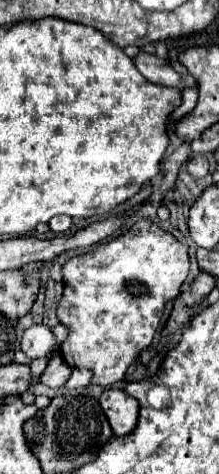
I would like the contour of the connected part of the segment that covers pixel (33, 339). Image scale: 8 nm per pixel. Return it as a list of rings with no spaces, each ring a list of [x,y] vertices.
[[[35,324],[25,330],[21,338],[21,350],[29,358],[43,358],[55,348],[55,338],[45,324]]]

